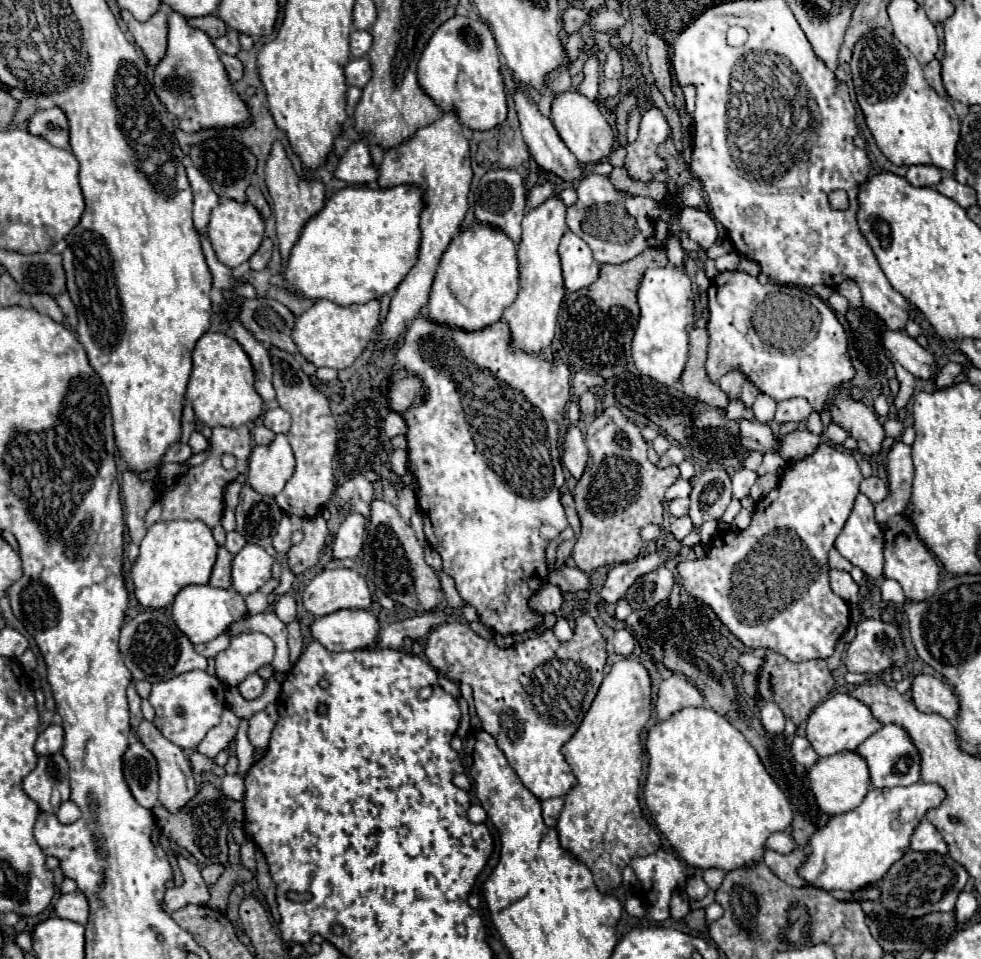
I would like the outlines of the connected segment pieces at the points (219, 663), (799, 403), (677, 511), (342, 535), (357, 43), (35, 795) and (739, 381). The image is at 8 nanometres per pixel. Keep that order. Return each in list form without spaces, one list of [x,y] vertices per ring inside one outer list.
[[[245,632],[231,638],[227,650],[215,656],[217,678],[227,686],[237,686],[245,676],[257,672],[273,660],[275,644],[267,634]]]
[[[789,398],[783,402],[777,402],[777,410],[775,410],[775,422],[777,424],[785,424],[785,422],[803,422],[809,418],[809,414],[813,412],[811,404],[805,398]]]
[[[675,498],[669,502],[669,512],[679,518],[679,516],[687,516],[689,512],[689,498]]]
[[[351,514],[347,516],[347,520],[341,524],[335,540],[333,540],[333,558],[343,560],[343,558],[355,558],[361,548],[363,548],[363,540],[365,540],[365,526],[363,526],[365,518],[361,514]]]
[[[355,30],[351,32],[351,38],[349,38],[349,46],[351,46],[351,54],[353,58],[361,58],[367,54],[367,50],[371,48],[371,34],[367,30]]]
[[[61,752],[53,756],[41,756],[37,768],[23,780],[23,792],[37,802],[43,812],[51,812],[51,792],[57,788],[63,800],[69,800],[69,766]]]
[[[729,372],[727,376],[721,378],[719,388],[721,388],[721,390],[729,396],[729,400],[733,402],[733,400],[739,400],[739,396],[741,396],[741,386],[743,386],[745,380],[747,380],[747,378],[745,378],[741,372]]]

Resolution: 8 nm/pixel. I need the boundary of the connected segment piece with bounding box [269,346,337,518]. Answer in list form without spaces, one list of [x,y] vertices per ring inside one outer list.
[[[269,346],[269,356],[273,364],[273,388],[277,392],[277,402],[293,418],[287,438],[297,460],[291,480],[275,496],[275,502],[285,514],[295,514],[299,518],[313,518],[321,512],[321,508],[325,506],[325,502],[329,500],[335,488],[335,480],[331,472],[331,462],[337,450],[335,420],[329,412],[327,396],[311,386],[309,376],[301,370],[301,364],[293,354],[281,348]]]

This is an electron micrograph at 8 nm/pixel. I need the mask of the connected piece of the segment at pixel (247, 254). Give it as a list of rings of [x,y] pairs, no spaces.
[[[222,199],[219,206],[211,212],[207,234],[209,234],[209,240],[217,254],[217,260],[229,268],[235,268],[235,266],[247,262],[257,252],[257,248],[263,240],[263,234],[265,234],[265,224],[263,224],[263,218],[259,216],[257,208],[251,202],[241,204],[235,200]]]

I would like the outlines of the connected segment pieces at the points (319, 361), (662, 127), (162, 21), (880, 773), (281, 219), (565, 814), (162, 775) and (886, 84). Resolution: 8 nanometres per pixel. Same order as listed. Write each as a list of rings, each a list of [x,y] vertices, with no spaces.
[[[317,300],[309,310],[305,310],[297,320],[293,328],[293,340],[297,344],[299,356],[303,356],[307,362],[315,364],[317,368],[349,368],[365,350],[365,346],[373,340],[373,330],[377,330],[381,318],[379,318],[379,302],[371,300],[365,304],[353,304],[353,306],[337,306],[329,300]]]
[[[655,106],[645,108],[639,120],[637,140],[625,146],[627,156],[623,168],[629,172],[633,180],[651,182],[657,172],[667,170],[667,164],[657,154],[657,150],[669,138],[671,138],[671,126],[667,124],[661,110]]]
[[[121,10],[121,18],[127,22],[127,28],[135,38],[135,44],[143,50],[145,58],[151,64],[157,64],[165,56],[167,48],[167,14],[159,10],[147,22],[139,22],[127,10]]]
[[[885,724],[881,730],[877,730],[873,736],[869,736],[865,742],[859,744],[857,754],[865,758],[869,766],[869,778],[871,784],[877,788],[891,788],[891,786],[911,786],[919,782],[919,754],[913,746],[911,738],[903,728],[897,724]]]
[[[279,140],[273,142],[271,154],[265,162],[265,184],[269,190],[269,196],[273,200],[273,210],[277,218],[277,238],[279,238],[279,250],[283,262],[287,260],[293,244],[297,242],[297,236],[301,234],[301,228],[305,220],[309,220],[313,214],[317,214],[325,204],[325,184],[321,180],[305,180],[299,178],[299,174],[293,170],[291,160],[287,158],[287,152]]]
[[[619,660],[611,666],[611,672],[605,676],[591,708],[587,710],[577,732],[563,744],[561,752],[571,766],[577,784],[565,794],[565,804],[557,820],[559,842],[563,850],[571,852],[581,860],[593,874],[593,882],[599,892],[609,892],[621,884],[621,872],[629,866],[631,858],[649,856],[659,850],[661,838],[643,818],[643,812],[637,802],[639,778],[643,772],[641,764],[641,732],[651,716],[651,678],[649,672],[635,660]]]
[[[143,720],[135,730],[133,734],[139,738],[139,742],[149,750],[153,752],[155,760],[157,760],[157,766],[159,766],[159,802],[171,810],[171,812],[177,812],[181,806],[185,806],[185,802],[189,798],[195,796],[197,792],[197,784],[195,784],[195,778],[193,778],[193,770],[191,770],[191,764],[187,760],[187,756],[183,754],[183,750],[175,744],[171,744],[155,726],[153,722],[149,720]]]
[[[873,28],[853,48],[851,76],[857,102],[879,150],[895,166],[933,164],[955,170],[955,144],[959,140],[959,116],[953,104],[939,96],[925,80],[921,64],[891,30]]]

